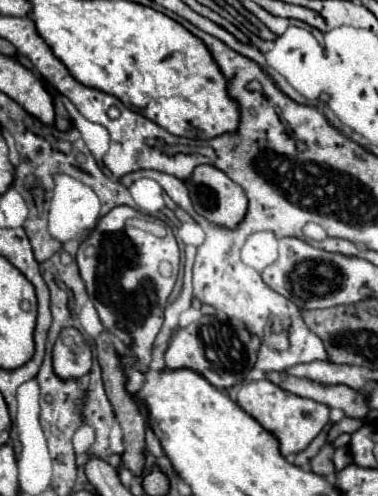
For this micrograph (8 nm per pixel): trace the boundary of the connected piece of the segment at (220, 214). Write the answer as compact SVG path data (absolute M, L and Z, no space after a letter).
M202 164L202 166L196 166L192 178L186 182L188 186L188 192L190 192L190 198L192 198L192 204L194 204L194 210L204 216L206 220L210 220L212 224L218 224L222 228L238 228L238 224L244 220L246 216L246 208L248 208L248 200L246 200L246 192L236 184L232 182L222 170L214 168L214 166L208 166L208 164Z

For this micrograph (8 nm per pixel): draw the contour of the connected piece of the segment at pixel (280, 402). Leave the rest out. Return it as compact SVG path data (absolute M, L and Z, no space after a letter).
M268 380L244 382L238 390L236 402L244 412L248 412L254 420L258 420L264 426L264 430L268 430L280 442L282 456L288 456L292 452L294 454L302 452L320 434L320 430L328 424L328 412L330 412L328 406L318 404L308 398L294 396Z

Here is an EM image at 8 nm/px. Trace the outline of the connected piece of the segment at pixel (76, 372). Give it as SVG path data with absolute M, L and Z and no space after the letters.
M64 328L52 352L54 374L62 380L82 378L92 368L92 352L84 336L76 328Z

